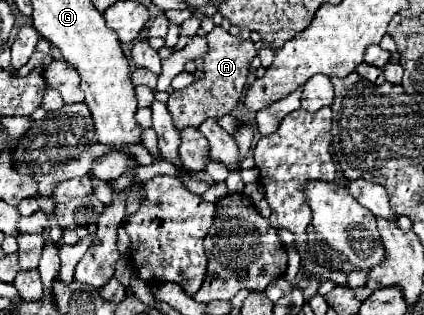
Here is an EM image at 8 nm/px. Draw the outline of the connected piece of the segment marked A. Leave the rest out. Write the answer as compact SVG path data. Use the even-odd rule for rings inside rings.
M219 25L211 33L207 33L207 41L209 41L209 51L203 59L205 77L195 81L193 85L181 89L181 91L175 91L167 101L167 109L169 109L169 115L171 115L177 131L181 131L185 127L197 129L207 119L217 119L221 115L231 113L237 107L241 93L245 89L251 59L257 55L255 45L251 41L243 41L241 37L233 37Z

